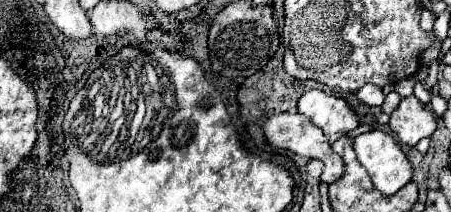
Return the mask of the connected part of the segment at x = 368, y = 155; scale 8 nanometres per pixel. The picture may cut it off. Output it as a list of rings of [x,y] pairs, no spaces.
[[[367,131],[353,139],[357,161],[367,169],[373,185],[383,195],[395,195],[411,179],[411,163],[399,143],[379,131]]]

